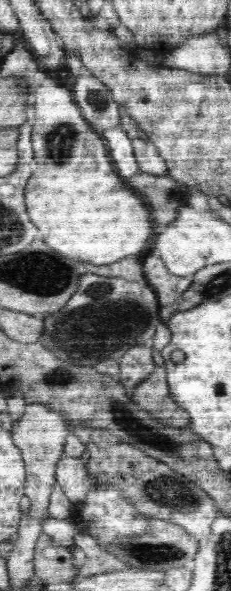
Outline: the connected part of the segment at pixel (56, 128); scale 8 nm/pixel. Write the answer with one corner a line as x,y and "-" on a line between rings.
45,78
32,94
31,142
39,166
25,191
30,220
40,228
52,250
72,258
80,256
104,266
140,254
154,234
152,212
146,200
116,174
106,140
84,119
72,89
59,83

